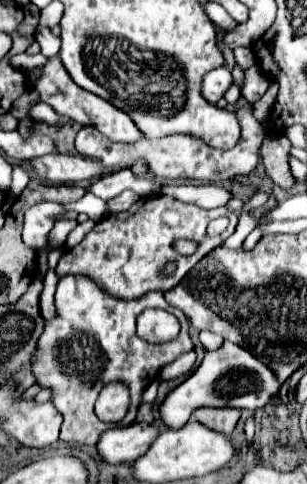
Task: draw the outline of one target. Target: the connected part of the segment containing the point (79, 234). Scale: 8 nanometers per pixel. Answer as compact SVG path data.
M86 221L86 223L78 223L76 225L76 229L68 235L68 241L66 241L66 247L74 247L74 245L78 245L92 229L94 229L94 221Z

